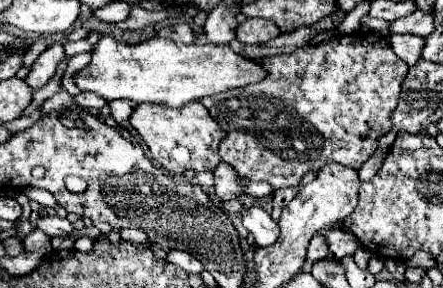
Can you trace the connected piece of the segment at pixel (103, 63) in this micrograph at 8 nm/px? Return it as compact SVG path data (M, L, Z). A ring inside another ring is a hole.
M112 35L100 37L92 61L86 69L74 73L80 91L94 91L106 101L132 99L136 103L168 103L182 107L208 95L244 87L262 81L268 71L260 61L234 53L228 45L184 45L154 37L140 45L122 45Z

